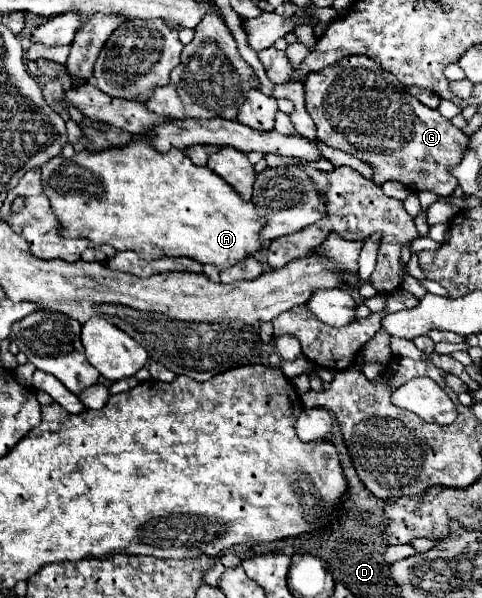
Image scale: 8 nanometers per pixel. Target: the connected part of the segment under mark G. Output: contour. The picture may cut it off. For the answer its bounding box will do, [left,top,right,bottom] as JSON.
[305,56,465,196]

